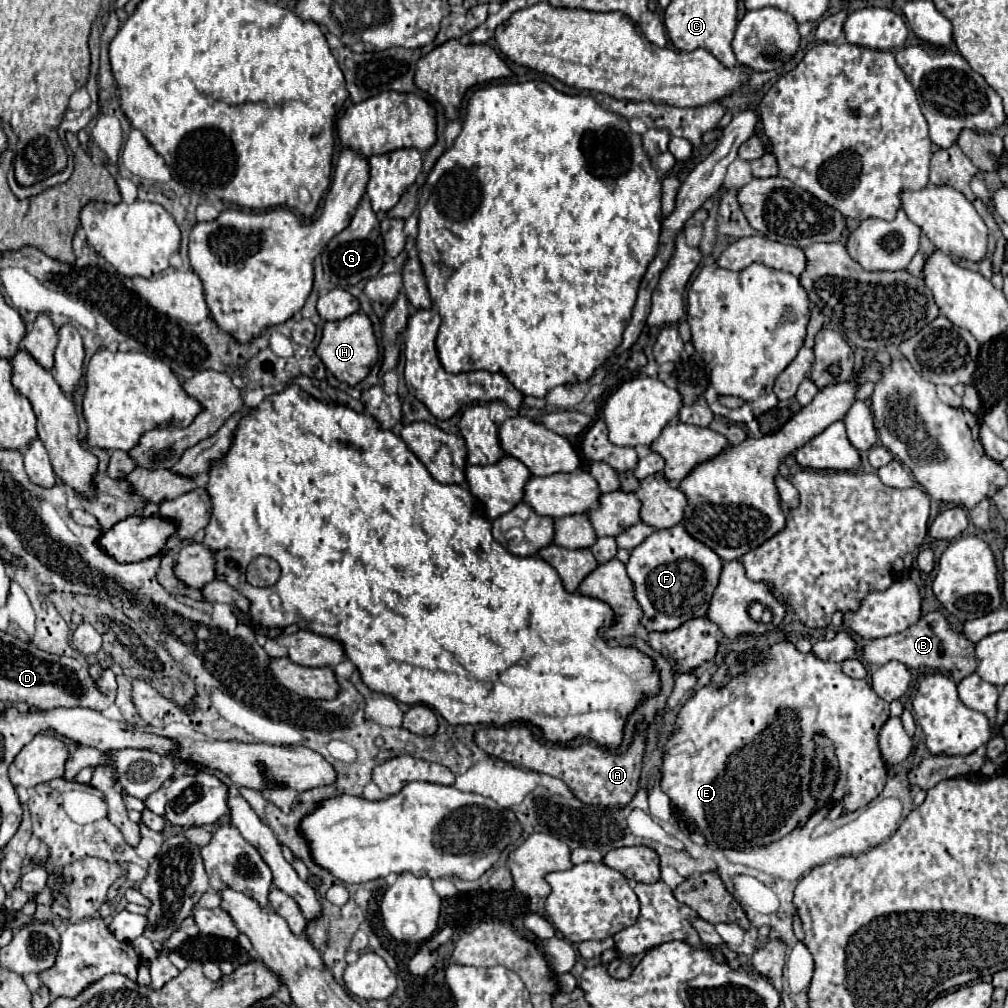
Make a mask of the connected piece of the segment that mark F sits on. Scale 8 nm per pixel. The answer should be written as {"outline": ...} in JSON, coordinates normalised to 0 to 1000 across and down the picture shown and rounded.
{"outline":[[[676,519],[644,531],[626,547],[622,559],[622,570],[630,578],[630,594],[638,602],[636,620],[642,626],[668,626],[684,614],[699,612],[715,564],[715,553],[689,533],[684,533]]]}

